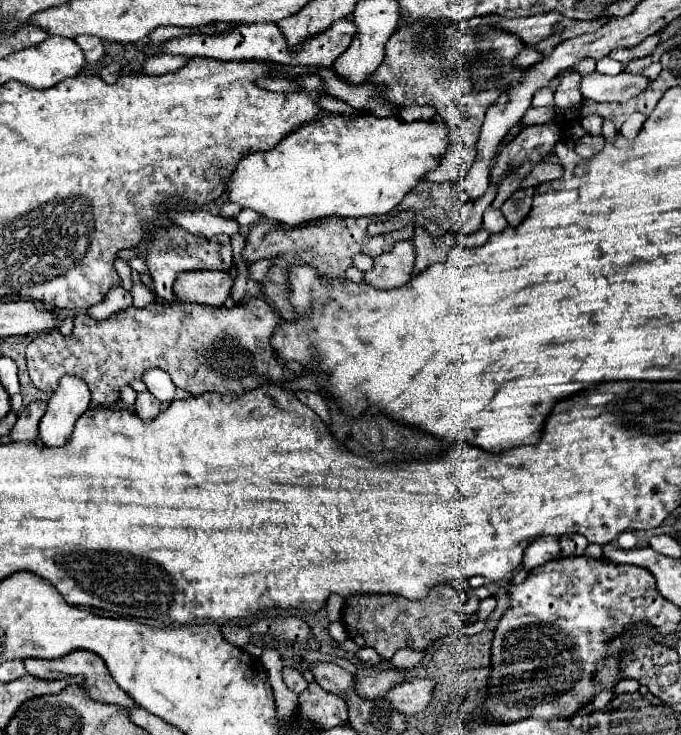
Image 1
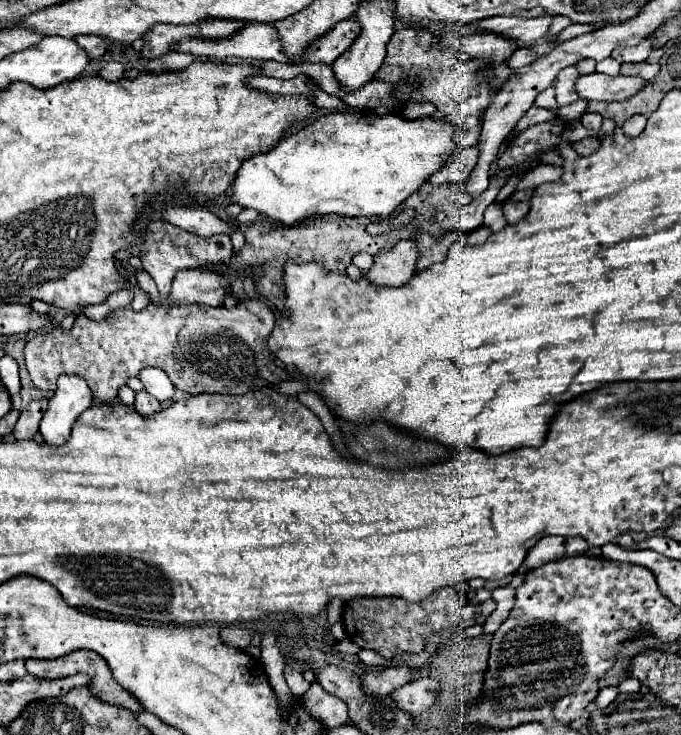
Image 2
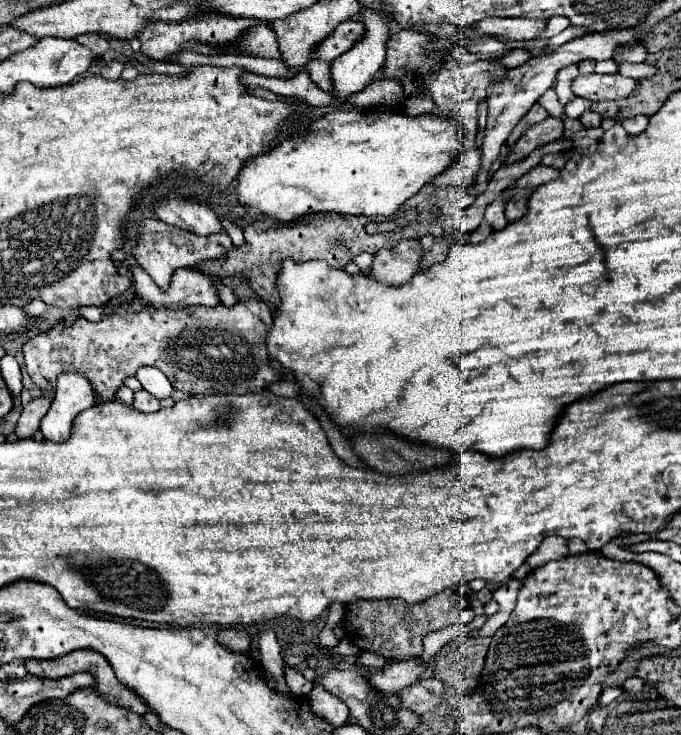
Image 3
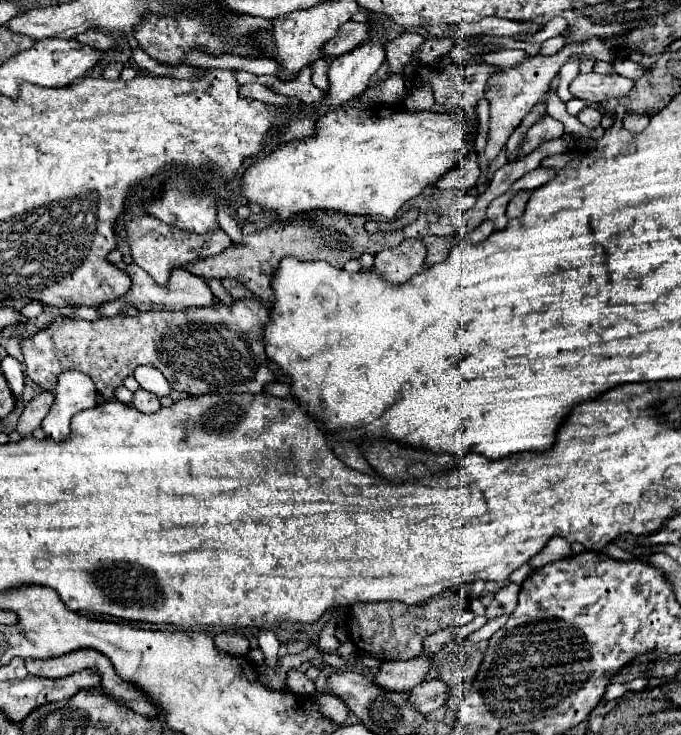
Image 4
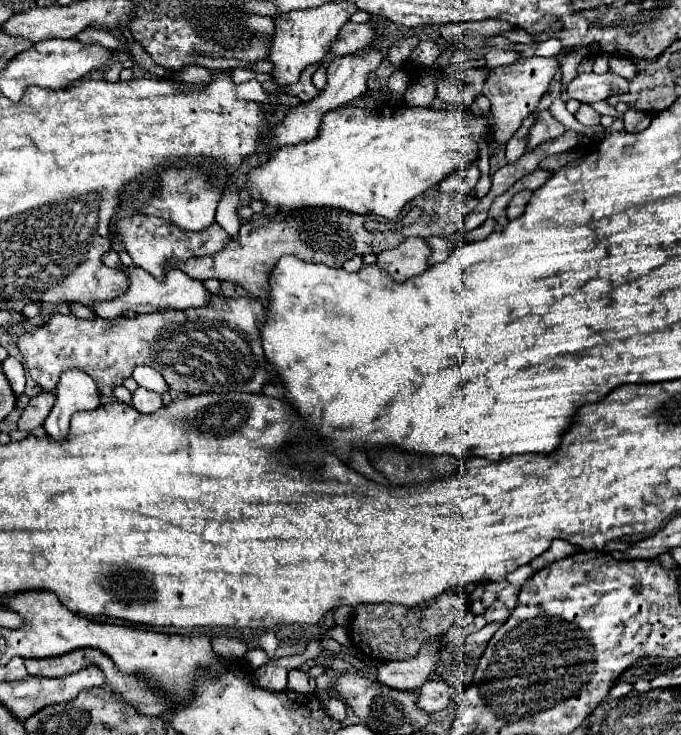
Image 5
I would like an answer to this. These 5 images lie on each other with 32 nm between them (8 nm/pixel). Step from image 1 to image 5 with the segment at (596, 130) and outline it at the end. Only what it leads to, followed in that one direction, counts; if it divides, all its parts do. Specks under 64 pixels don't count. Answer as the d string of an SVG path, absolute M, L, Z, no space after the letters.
M582 104L574 116L584 126L598 126L600 124L600 114L592 106L588 106L588 104Z

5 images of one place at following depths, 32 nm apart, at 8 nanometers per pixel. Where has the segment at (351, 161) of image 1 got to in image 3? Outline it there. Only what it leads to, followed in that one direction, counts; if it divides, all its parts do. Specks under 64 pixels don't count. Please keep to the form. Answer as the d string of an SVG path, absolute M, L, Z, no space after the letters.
M336 108L330 114L324 114L324 126L312 126L308 132L300 134L300 136L292 136L290 140L282 140L280 146L276 146L270 154L264 156L256 156L252 158L252 162L244 164L240 176L238 176L238 200L242 206L254 206L260 212L274 216L282 222L290 222L298 216L310 214L310 212L338 212L338 214L352 214L352 216L386 216L390 218L408 198L412 198L414 194L420 192L420 188L424 184L430 184L440 172L444 172L444 168L452 166L456 160L460 160L464 152L462 146L462 128L458 120L446 118L446 116L436 116L436 114L428 114L428 116L404 116L388 112L388 110L362 110L362 108Z

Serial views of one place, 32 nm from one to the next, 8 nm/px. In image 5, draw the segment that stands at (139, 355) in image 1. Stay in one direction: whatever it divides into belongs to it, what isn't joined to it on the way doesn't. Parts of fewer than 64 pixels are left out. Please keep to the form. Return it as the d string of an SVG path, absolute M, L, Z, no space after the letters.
M210 296L208 304L200 308L168 310L168 312L158 310L152 314L138 314L136 318L120 316L116 320L104 320L104 318L82 320L70 314L68 316L52 314L42 326L34 328L32 332L22 334L16 340L16 346L28 364L30 376L44 390L54 390L64 370L78 368L96 382L102 396L112 396L112 390L132 374L134 366L148 364L156 368L168 382L170 390L176 390L176 392L186 392L186 394L260 392L262 386L268 382L268 372L264 368L266 360L262 362L260 332L256 328L256 322L264 318L264 312L266 312L264 306L256 298Z

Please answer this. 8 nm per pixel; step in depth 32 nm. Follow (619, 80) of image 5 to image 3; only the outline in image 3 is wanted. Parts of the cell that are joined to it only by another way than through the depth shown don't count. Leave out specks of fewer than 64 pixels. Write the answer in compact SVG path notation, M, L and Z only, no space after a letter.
M580 74L572 82L574 96L586 98L590 102L600 100L618 100L630 96L638 88L638 80L624 78L620 74Z

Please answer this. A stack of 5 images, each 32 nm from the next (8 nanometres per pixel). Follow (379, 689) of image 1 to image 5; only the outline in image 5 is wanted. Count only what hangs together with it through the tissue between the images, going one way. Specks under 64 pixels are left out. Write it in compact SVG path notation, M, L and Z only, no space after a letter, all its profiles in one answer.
M428 640L422 644L414 658L402 662L384 662L378 670L378 682L396 690L416 690L420 688L436 670L440 642Z

